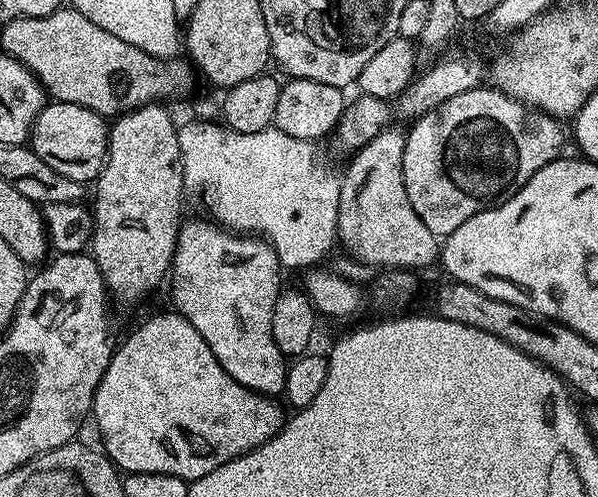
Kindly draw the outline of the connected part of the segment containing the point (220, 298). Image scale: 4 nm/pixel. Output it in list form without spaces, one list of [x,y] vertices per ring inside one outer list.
[[[185,220],[176,235],[176,250],[170,270],[175,312],[185,317],[194,327],[194,331],[198,331],[202,339],[206,339],[210,351],[214,351],[214,359],[222,363],[230,379],[242,383],[242,387],[255,393],[283,394],[288,365],[284,354],[278,351],[278,343],[274,343],[270,327],[270,319],[274,319],[274,303],[282,292],[282,266],[276,249],[262,237],[237,235],[211,220],[205,220]]]

